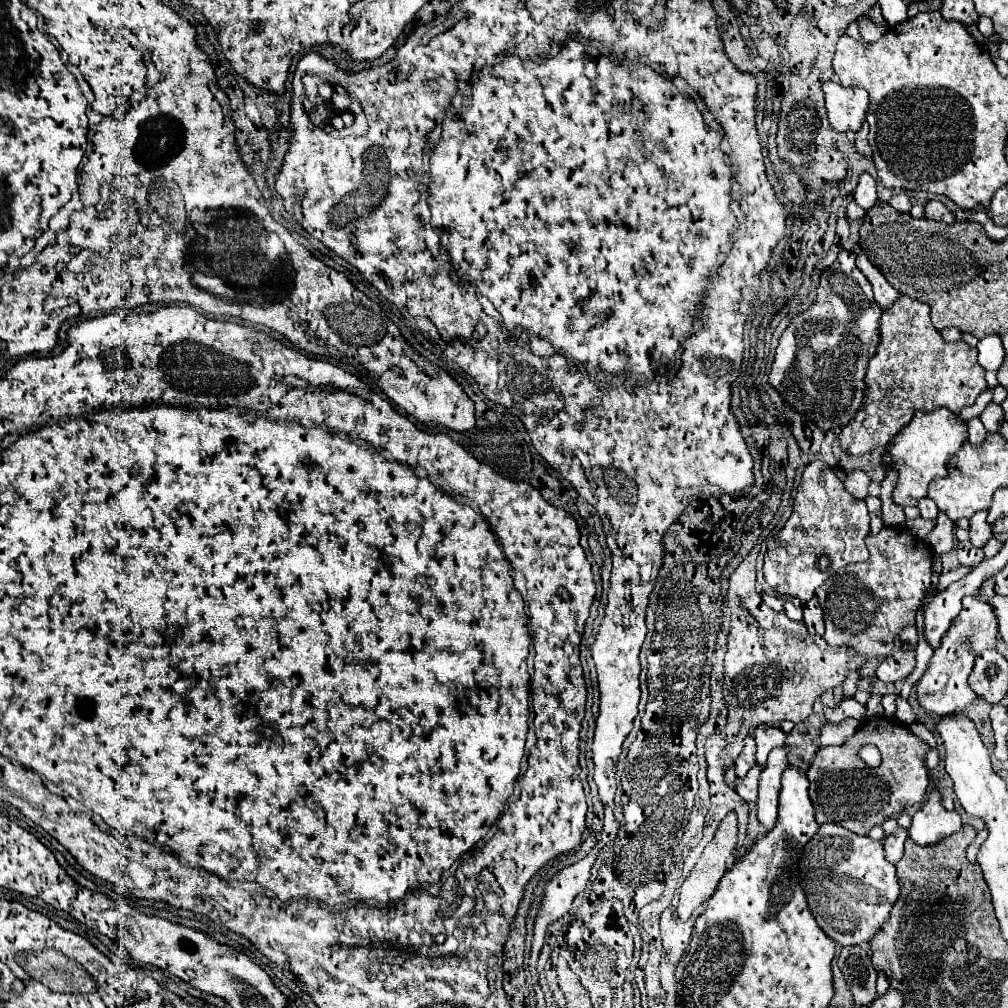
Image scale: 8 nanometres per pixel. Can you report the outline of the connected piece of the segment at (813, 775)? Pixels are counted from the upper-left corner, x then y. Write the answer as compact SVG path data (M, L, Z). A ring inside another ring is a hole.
M886 717L868 719L840 747L818 749L808 769L810 799L818 825L836 823L856 835L866 835L874 825L880 825L904 807L920 803L928 787L928 771L924 765L928 749L930 747L914 737L906 727L888 721ZM868 743L876 745L882 753L882 765L876 769L866 767L858 757L858 749Z

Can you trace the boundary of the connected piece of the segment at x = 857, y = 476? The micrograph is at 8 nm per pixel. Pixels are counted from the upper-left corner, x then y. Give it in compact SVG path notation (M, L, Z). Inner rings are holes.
M852 471L852 473L844 473L842 475L842 483L844 487L856 497L856 499L864 499L868 495L868 485L870 485L870 477L862 471Z

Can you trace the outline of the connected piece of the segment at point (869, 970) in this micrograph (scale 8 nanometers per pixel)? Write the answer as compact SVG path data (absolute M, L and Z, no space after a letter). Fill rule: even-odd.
M844 947L838 957L838 967L844 975L844 981L854 997L856 1005L872 1005L872 1001L878 997L876 993L876 969L872 967L870 955L858 947Z

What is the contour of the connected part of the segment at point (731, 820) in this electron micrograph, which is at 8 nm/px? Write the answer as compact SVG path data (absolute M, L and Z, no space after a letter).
M728 813L728 815L722 819L722 823L720 823L720 827L718 827L718 831L716 831L716 835L714 835L714 839L704 847L704 851L702 851L700 859L696 861L694 869L690 871L690 875L688 875L688 877L684 879L684 883L682 883L682 887L680 887L680 901L678 901L678 913L682 913L684 917L690 917L692 911L694 911L696 907L700 907L700 905L716 891L718 881L722 879L722 875L726 873L726 869L730 867L730 863L732 863L732 859L734 859L732 855L734 855L736 835L738 835L736 813Z

